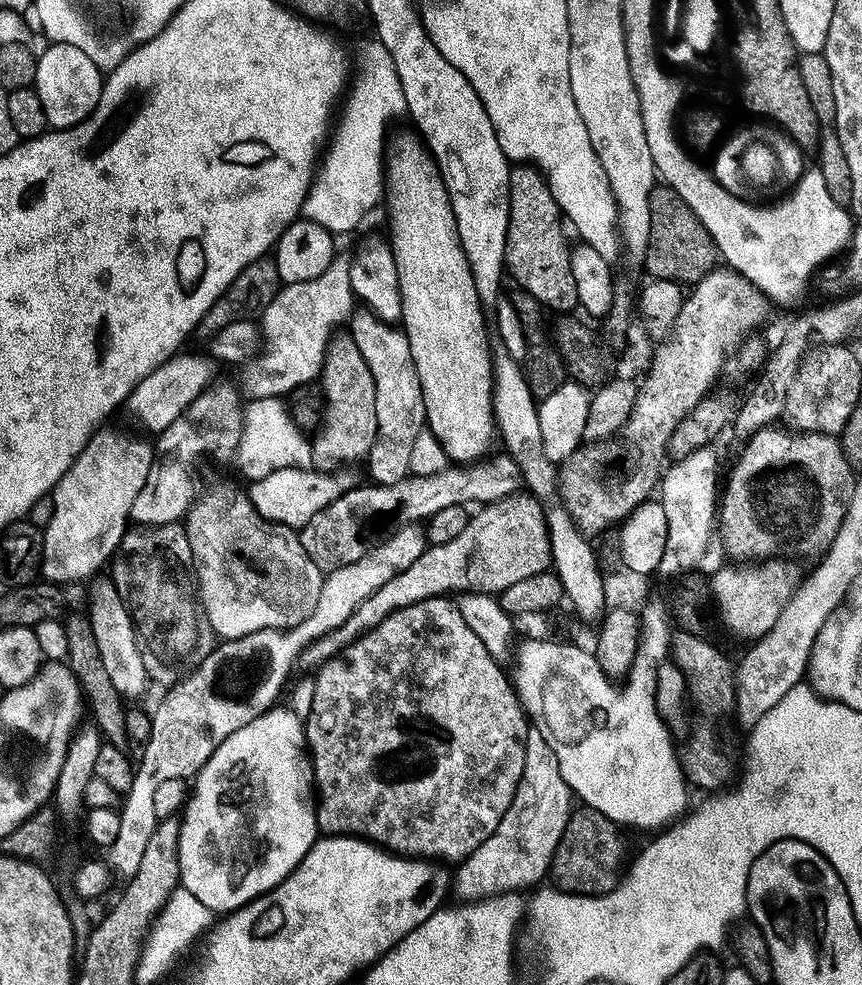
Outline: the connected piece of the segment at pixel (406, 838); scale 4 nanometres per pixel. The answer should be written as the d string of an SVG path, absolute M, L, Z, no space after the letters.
M447 595L426 598L405 608L398 608L384 621L378 622L364 635L357 637L352 645L338 656L321 664L314 672L314 698L312 709L303 721L304 738L310 753L314 773L316 805L316 826L324 836L359 836L397 856L413 858L435 858L440 862L459 862L466 859L502 822L502 814L510 810L518 782L522 778L526 758L526 738L530 721L524 714L524 707L516 696L513 681L503 672L501 661L493 658L490 650L467 626L459 613L459 606Z

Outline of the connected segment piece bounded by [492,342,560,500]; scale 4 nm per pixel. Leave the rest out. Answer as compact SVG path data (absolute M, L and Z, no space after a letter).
M501 342L493 345L492 369L492 411L495 414L497 431L507 447L505 448L507 455L512 456L515 464L520 466L523 485L539 499L545 500L559 491L560 470L557 463L546 456L542 443L539 407L529 389L529 379L521 363L510 356L510 352Z

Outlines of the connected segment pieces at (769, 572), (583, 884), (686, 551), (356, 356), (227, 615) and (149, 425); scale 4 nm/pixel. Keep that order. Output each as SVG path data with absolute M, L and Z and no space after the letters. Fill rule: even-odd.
M768 558L759 564L729 564L718 569L710 580L710 590L721 622L736 636L755 642L769 632L790 597L802 582L799 568L784 558Z
M580 806L573 811L566 822L566 830L562 830L562 838L554 850L554 858L550 869L550 876L555 887L562 892L576 892L580 896L607 896L615 890L622 880L620 867L624 864L624 840L620 837L621 829L606 814L597 808Z
M712 450L697 452L671 465L663 473L658 492L668 518L668 538L666 550L662 554L659 575L676 576L688 572L700 564L700 559L708 552L708 543L714 540L714 525L718 520L718 492L716 496L716 456Z
M337 334L332 337L324 355L324 369L320 371L318 384L324 393L324 419L318 435L311 441L312 454L319 471L335 472L355 465L355 460L363 461L378 434L376 386L370 366L366 364L366 358L362 358L362 350L358 350L355 336Z
M216 484L209 492L201 491L187 511L186 527L194 554L196 580L200 583L200 601L204 603L210 626L221 641L240 639L255 632L293 628L318 606L325 573L304 549L301 533L261 517L248 499L247 491L239 492L232 484Z
M177 354L166 362L159 364L138 386L128 395L126 408L132 411L132 416L148 432L159 434L164 432L171 423L184 412L185 405L194 402L200 394L212 387L217 379L217 361L207 354L201 356L184 356ZM176 400L182 400L176 404Z

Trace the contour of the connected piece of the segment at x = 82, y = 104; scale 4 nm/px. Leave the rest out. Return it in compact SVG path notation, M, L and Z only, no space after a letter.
M49 43L47 47L44 53L39 53L36 61L34 87L38 98L42 98L42 110L46 110L49 125L56 130L72 128L92 115L100 97L102 69L82 50L78 50L78 46Z

